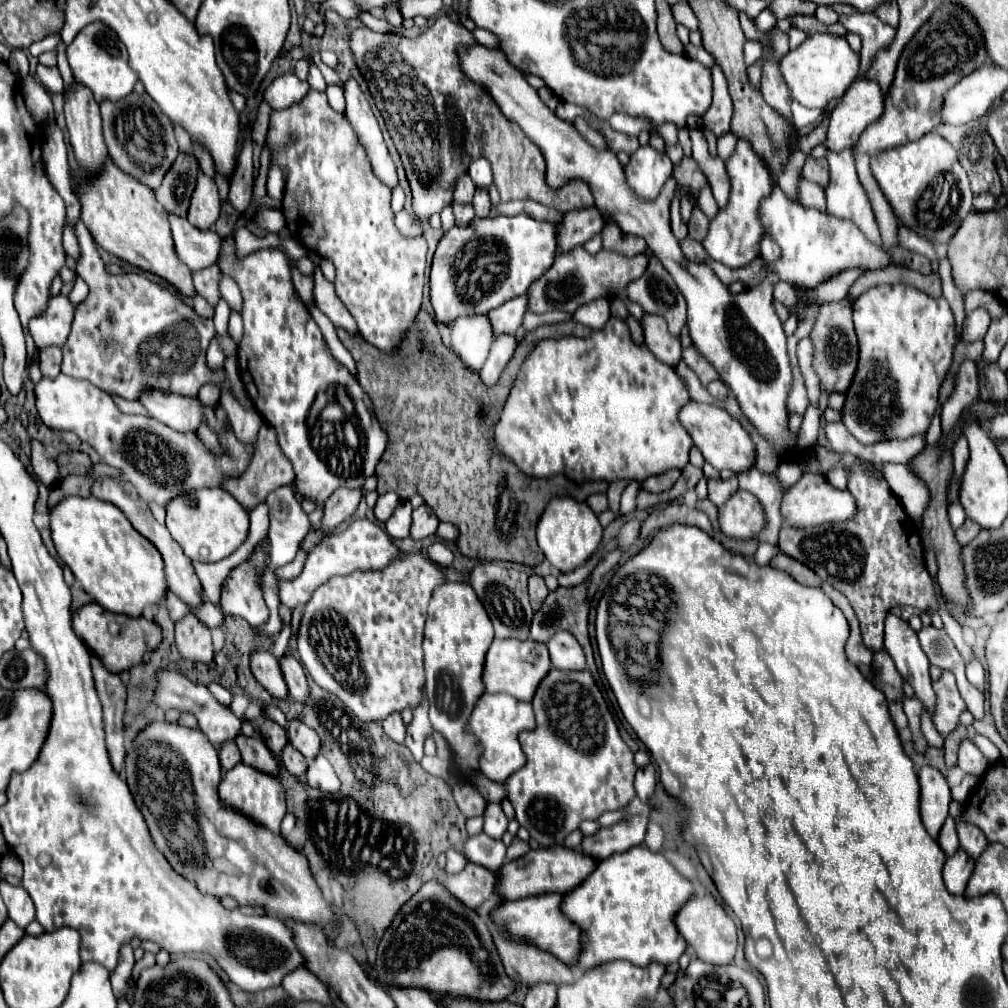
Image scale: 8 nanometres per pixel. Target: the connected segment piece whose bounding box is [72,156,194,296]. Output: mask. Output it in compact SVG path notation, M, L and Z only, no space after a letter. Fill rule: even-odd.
M110 156L108 164L104 164L104 176L100 176L100 180L92 180L92 184L88 184L84 176L78 178L76 174L72 174L72 188L82 204L80 218L98 246L134 266L166 278L182 294L194 294L190 270L178 260L174 252L168 212L158 204L152 188L140 184L138 180L132 180L132 176L128 176L126 172L120 172L120 168L112 164Z

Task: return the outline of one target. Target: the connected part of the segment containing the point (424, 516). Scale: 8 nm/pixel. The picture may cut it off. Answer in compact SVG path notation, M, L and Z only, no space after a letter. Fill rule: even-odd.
M422 504L420 508L416 508L416 510L412 512L410 538L420 540L420 538L426 538L426 536L436 534L438 524L440 524L440 520L436 518L436 514L434 514L426 504Z

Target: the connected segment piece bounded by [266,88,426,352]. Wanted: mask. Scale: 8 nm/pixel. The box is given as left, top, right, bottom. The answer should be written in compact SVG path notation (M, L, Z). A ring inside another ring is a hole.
M310 88L300 102L284 110L272 110L266 144L272 150L272 162L276 162L286 176L282 214L292 238L306 244L306 248L320 258L332 260L336 268L336 294L354 316L362 338L376 348L384 348L384 352L396 352L396 344L400 344L404 332L412 328L412 320L416 320L420 312L426 240L422 236L404 238L396 230L390 208L392 190L376 180L372 164L368 164L368 154L360 148L356 132L352 132L352 124L348 124L346 114L330 108L324 92Z

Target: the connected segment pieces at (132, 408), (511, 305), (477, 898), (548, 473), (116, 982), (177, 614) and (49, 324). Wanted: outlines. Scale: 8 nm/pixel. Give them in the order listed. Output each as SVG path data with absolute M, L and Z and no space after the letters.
M112 396L114 398L114 404L118 404L118 408L126 414L144 414L144 416L150 416L142 404L136 404L132 400L124 400L124 398L118 398L118 396Z
M516 296L504 302L500 308L494 308L492 312L488 312L486 316L492 324L494 338L502 334L514 334L522 324L524 312L526 312L526 296Z
M468 862L462 872L452 874L450 878L446 876L446 884L444 870L440 870L438 882L448 888L448 892L452 892L452 896L456 896L462 904L472 908L478 916L488 916L490 910L502 902L494 892L494 872L472 862Z
M610 316L610 320L606 322L604 328L600 330L592 330L590 336L580 338L580 336L564 336L560 340L542 340L540 344L536 344L536 348L528 354L528 360L524 360L514 386L510 390L510 396L504 404L502 416L494 428L494 450L500 452L500 456L516 462L516 468L520 468L520 472L524 472L526 476L536 476L536 478L552 478L558 474L564 476L572 476L572 480L576 482L584 482L584 480L638 480L642 482L648 476L654 474L662 474L666 470L678 468L682 470L684 464L688 464L690 458L690 448L692 438L688 436L688 432L684 432L684 426L680 426L678 414L680 408L684 408L684 402L690 402L690 394L688 394L688 386L682 380L682 376L676 372L674 366L668 366L660 360L656 360L656 356L652 356L652 352L648 352L648 348L644 348L642 344L636 344L630 336L628 324L616 316Z
M124 944L124 948L120 948L120 960L116 964L116 968L110 974L110 982L114 988L116 998L122 998L126 992L126 980L130 978L134 968L134 956L132 956L132 946Z
M168 592L166 594L166 608L168 608L168 612L170 612L170 618L172 618L172 622L176 624L176 622L180 622L184 616L188 616L190 614L190 608L178 598L178 596L174 596L172 592Z
M58 294L50 300L44 316L30 320L30 334L40 350L48 346L62 346L66 342L74 310L76 306L72 304L72 300L64 294Z

